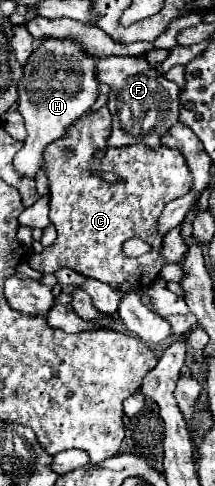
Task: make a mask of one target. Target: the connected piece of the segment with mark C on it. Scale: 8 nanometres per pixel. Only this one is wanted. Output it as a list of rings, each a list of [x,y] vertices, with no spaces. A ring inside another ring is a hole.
[[[105,105],[97,113],[87,111],[69,129],[69,133],[63,139],[45,147],[43,159],[45,159],[45,171],[49,177],[49,191],[51,191],[49,219],[57,229],[57,239],[53,245],[45,247],[41,253],[31,253],[27,257],[27,265],[41,273],[55,273],[63,267],[69,267],[85,277],[111,285],[117,291],[125,291],[125,293],[143,291],[159,277],[159,271],[165,265],[165,259],[161,255],[163,235],[157,229],[157,219],[169,201],[183,197],[185,193],[191,191],[191,171],[187,169],[185,157],[179,153],[179,149],[171,149],[171,147],[151,149],[143,143],[125,145],[125,147],[109,147],[107,145],[109,135],[111,135],[111,115]],[[67,147],[73,149],[73,157],[65,157]],[[99,151],[103,151],[105,157],[99,159],[97,157]],[[133,237],[147,241],[153,249],[141,257],[127,257],[123,253],[121,243]]]

